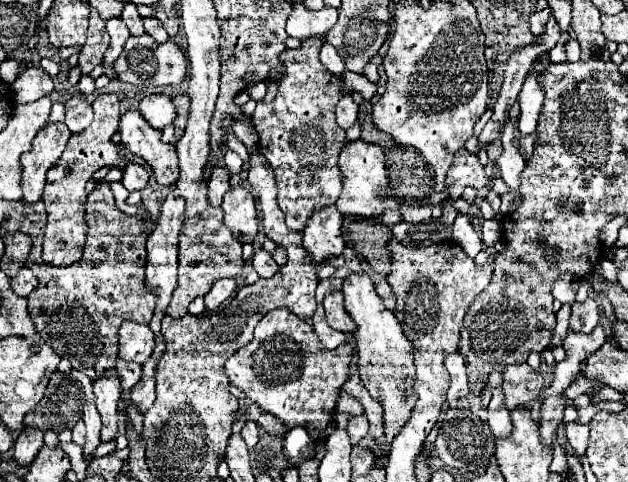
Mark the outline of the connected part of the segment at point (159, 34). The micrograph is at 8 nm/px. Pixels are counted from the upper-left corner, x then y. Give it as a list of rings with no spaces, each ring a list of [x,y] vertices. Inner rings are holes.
[[[150,16],[150,18],[144,18],[144,28],[146,28],[146,34],[150,34],[154,40],[158,40],[158,42],[166,42],[170,36],[168,36],[168,32],[164,30],[164,26],[154,18],[154,16]]]

